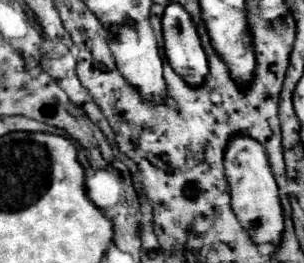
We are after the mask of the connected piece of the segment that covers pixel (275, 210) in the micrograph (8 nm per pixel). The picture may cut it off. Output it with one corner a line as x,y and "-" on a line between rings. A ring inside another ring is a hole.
233,135
225,147
225,177
229,183
231,205
241,227
255,243
279,243
283,233
283,211
279,203
277,183
269,169
265,147
249,135

